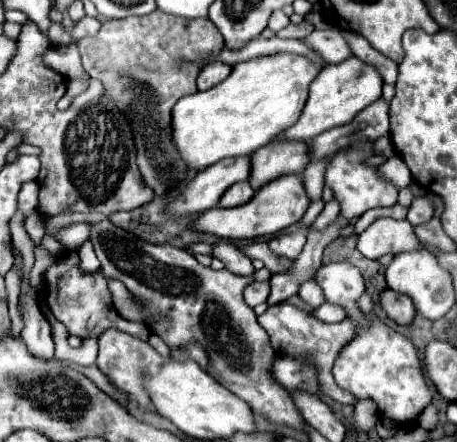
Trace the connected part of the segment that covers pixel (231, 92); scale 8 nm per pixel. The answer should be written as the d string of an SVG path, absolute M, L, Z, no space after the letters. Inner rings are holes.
M270 55L270 59L238 63L228 79L216 87L182 97L172 113L174 143L180 157L190 169L206 169L226 157L252 155L298 121L308 87L320 69L320 63L302 55Z

